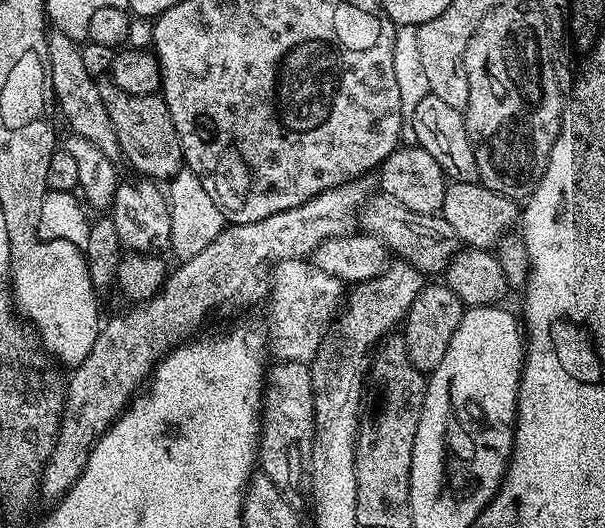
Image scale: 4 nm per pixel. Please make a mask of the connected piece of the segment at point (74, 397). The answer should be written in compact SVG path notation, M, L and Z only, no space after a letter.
M362 178L340 184L291 210L279 210L279 214L271 214L271 218L259 218L259 222L226 223L219 236L201 254L196 254L190 261L178 263L174 272L172 269L166 275L165 285L157 295L134 303L126 312L121 312L110 320L108 317L95 338L95 346L91 346L91 354L87 354L87 358L83 358L83 362L72 369L73 376L71 372L68 377L65 413L61 419L57 441L51 450L51 458L45 463L41 475L40 495L46 496L50 502L56 502L71 490L71 486L87 466L93 443L113 427L113 421L129 407L133 397L138 395L139 389L148 381L157 361L182 339L181 332L199 327L201 320L207 319L212 312L225 312L228 308L239 307L244 300L255 299L257 292L253 287L257 284L257 275L264 264L272 266L284 260L312 257L315 249L327 242L327 238L350 235L355 228L355 213L371 195L367 181L368 179Z

